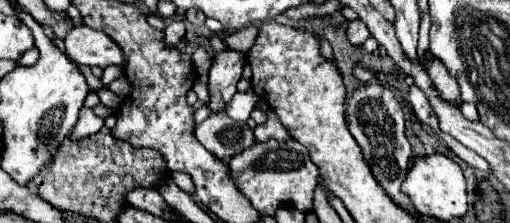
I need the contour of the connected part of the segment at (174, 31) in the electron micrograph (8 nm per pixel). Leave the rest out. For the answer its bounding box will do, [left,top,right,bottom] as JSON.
[163,22,185,48]

